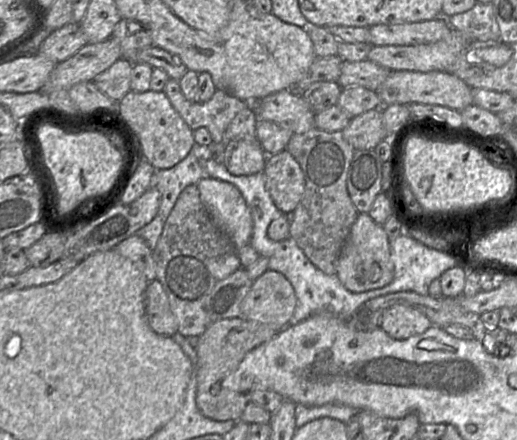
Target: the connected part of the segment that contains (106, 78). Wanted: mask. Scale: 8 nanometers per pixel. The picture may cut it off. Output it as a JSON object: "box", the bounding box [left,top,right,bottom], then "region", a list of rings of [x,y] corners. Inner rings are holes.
{"box":[92,58,133,101],"region":[[[120,58],[92,81],[108,97],[120,101],[131,90],[130,82],[133,65],[128,59]]]}

